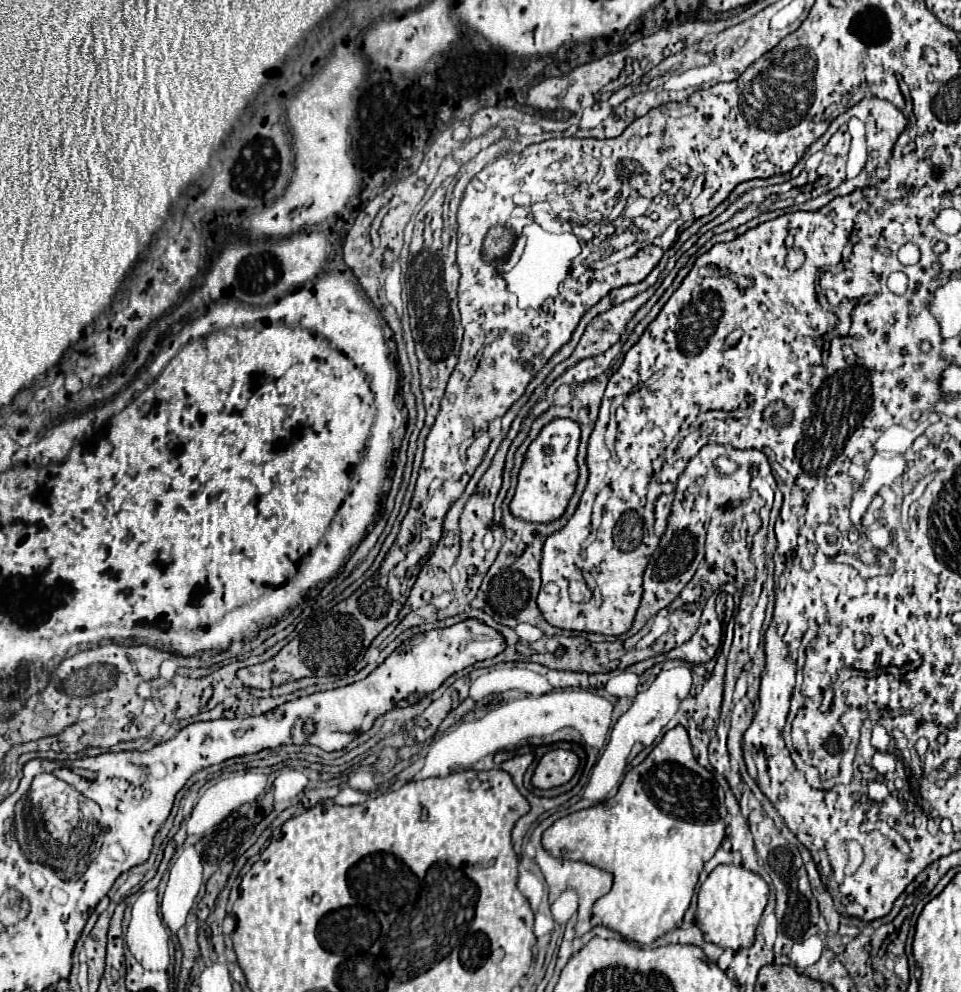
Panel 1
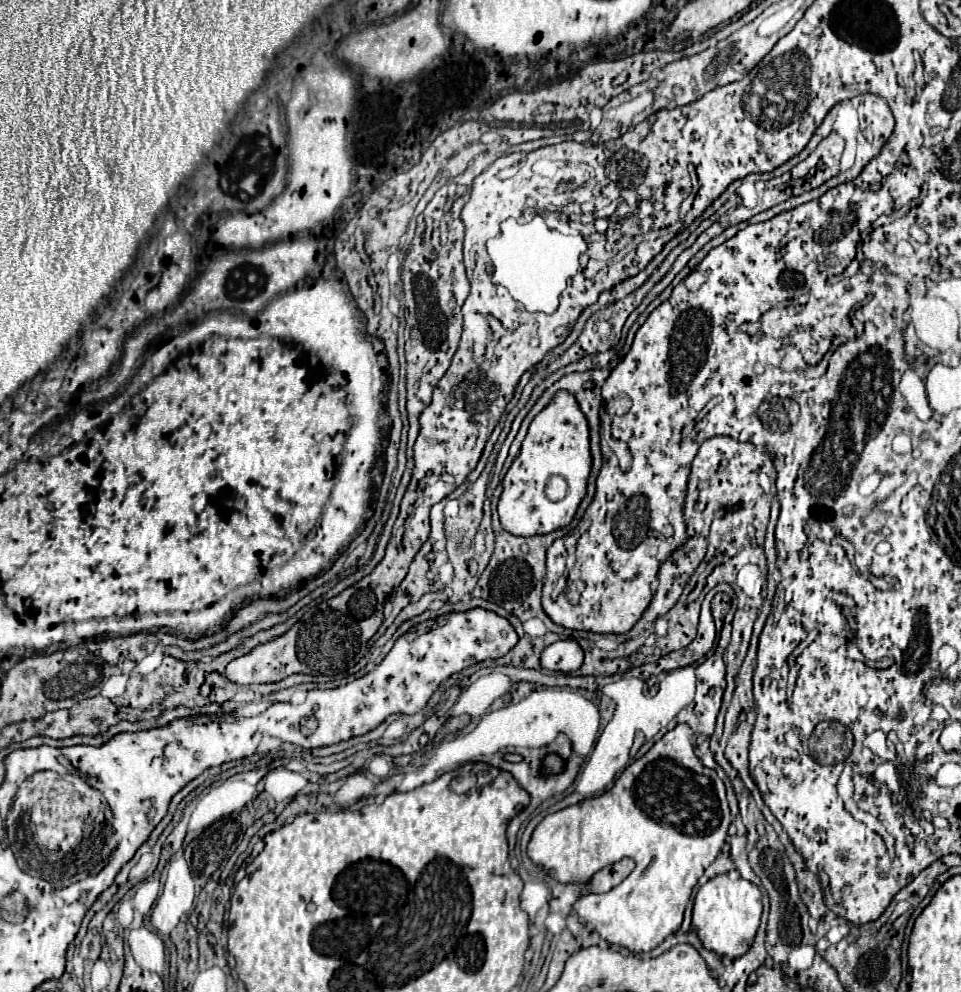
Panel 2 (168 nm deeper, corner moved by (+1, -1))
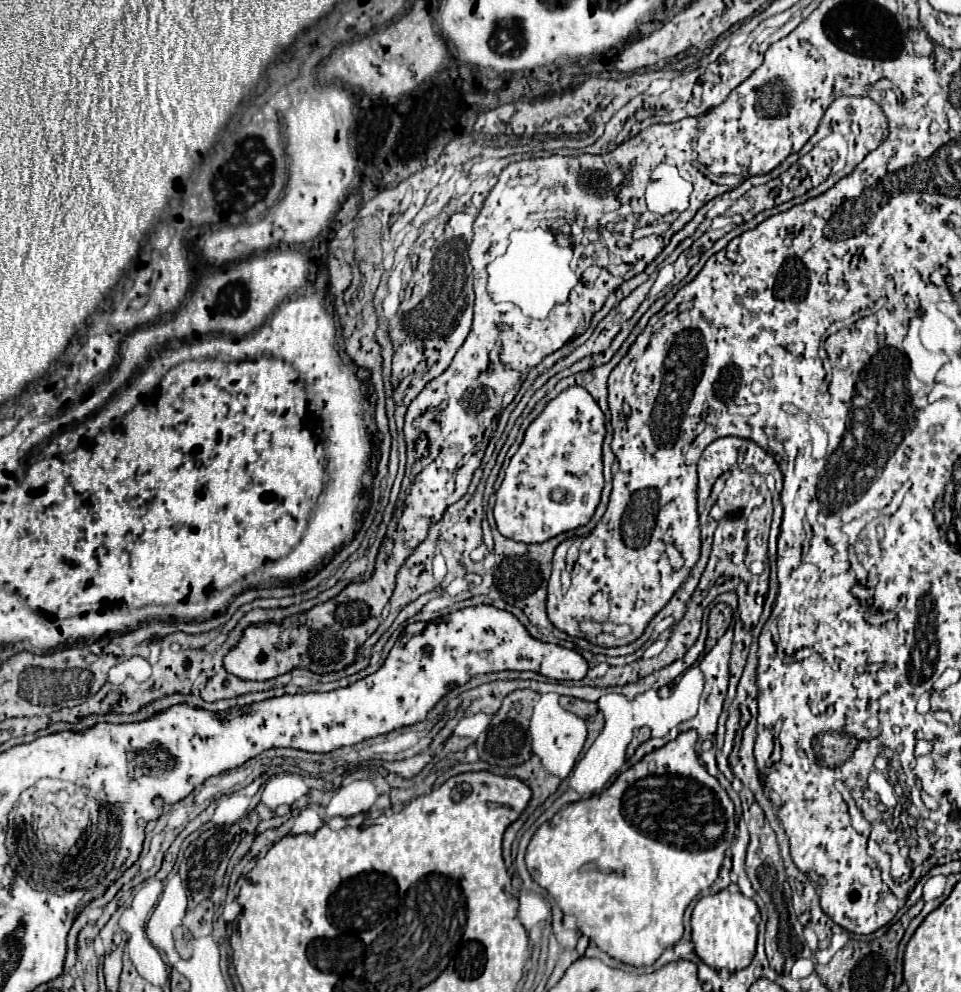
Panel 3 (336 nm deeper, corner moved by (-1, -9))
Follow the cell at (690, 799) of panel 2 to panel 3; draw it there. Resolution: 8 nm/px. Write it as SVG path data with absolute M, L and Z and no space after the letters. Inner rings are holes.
M688 730L682 732L676 740L668 742L666 746L646 754L640 762L636 762L634 766L630 766L626 772L622 772L610 788L606 788L600 794L594 794L588 800L578 800L578 802L570 802L566 804L562 810L558 810L552 820L544 822L536 834L532 836L528 850L526 850L526 866L528 872L532 876L532 880L542 886L544 890L548 890L548 894L556 900L556 904L560 906L560 910L564 914L572 914L576 918L576 926L582 934L586 934L600 950L604 950L610 958L616 958L628 966L634 968L644 968L644 966L652 966L660 954L674 946L684 932L682 926L682 916L684 910L688 908L688 904L706 888L710 888L710 884L716 880L720 868L722 868L722 860L724 860L724 852L730 846L730 842L734 840L734 830L736 830L736 822L734 822L734 804L728 798L728 794L724 792L724 788L720 786L720 782L708 774L708 770L698 762L698 754L694 750L696 746L696 730Z

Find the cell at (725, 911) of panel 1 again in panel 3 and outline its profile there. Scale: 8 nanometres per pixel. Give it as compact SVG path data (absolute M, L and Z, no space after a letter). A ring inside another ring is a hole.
M722 890L712 896L704 896L696 902L692 912L692 944L698 958L714 970L742 970L746 968L756 952L760 912L754 900L746 898L738 890Z

